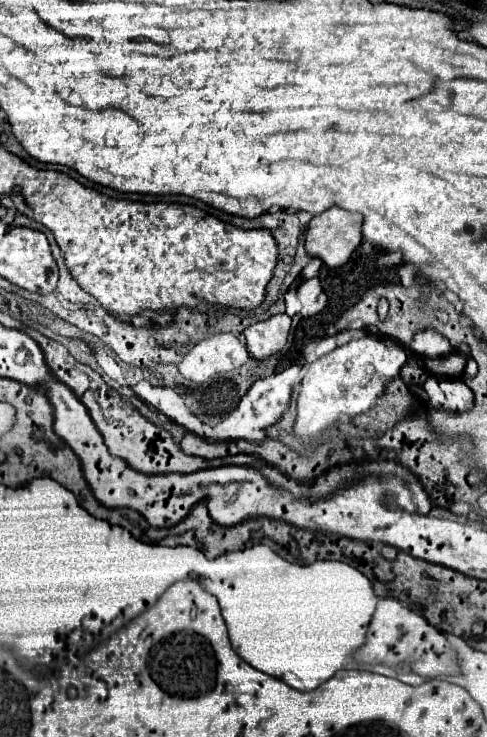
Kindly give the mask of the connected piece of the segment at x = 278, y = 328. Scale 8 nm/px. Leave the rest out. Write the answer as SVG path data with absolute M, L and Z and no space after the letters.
M275 314L269 320L251 324L245 330L249 354L257 360L277 354L287 342L289 326L291 326L291 318L287 314Z

